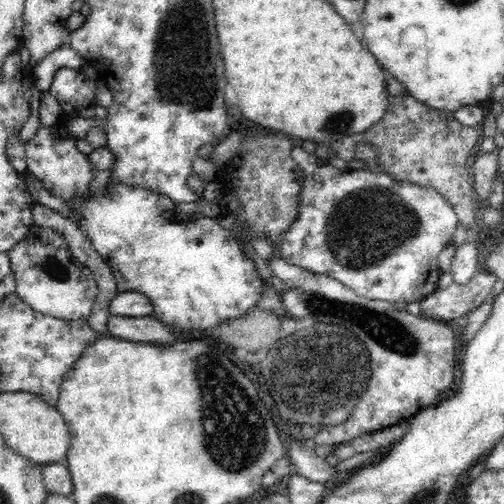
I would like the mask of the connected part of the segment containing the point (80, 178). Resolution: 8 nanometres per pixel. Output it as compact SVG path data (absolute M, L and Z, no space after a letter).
M56 122L49 127L40 127L25 144L27 170L34 173L52 195L62 200L73 193L84 192L96 176L96 167L92 165L88 153L81 153L78 150L76 140L77 138L68 131L66 124Z

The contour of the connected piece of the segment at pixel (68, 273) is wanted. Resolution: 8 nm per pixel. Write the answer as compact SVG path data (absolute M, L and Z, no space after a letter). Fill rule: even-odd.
M32 223L25 237L13 245L7 253L11 263L11 273L16 280L14 291L27 306L36 312L48 313L50 316L61 317L64 320L87 319L90 316L99 287L90 268L77 262L75 256L72 255L70 244L63 233L57 229Z

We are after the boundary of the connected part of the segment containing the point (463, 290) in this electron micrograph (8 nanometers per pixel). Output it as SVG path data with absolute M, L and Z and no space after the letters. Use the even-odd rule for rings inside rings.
M481 270L463 285L453 282L448 288L437 287L430 296L419 302L420 312L424 317L446 322L468 315L491 295L497 280L494 275Z

